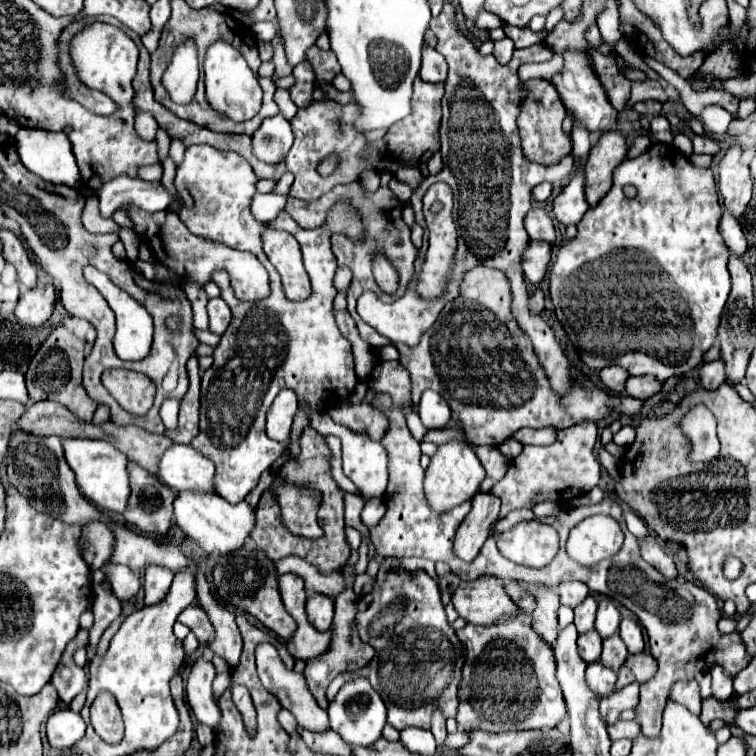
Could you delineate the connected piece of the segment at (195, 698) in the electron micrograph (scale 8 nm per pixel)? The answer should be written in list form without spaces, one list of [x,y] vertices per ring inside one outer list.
[[[198,659],[190,671],[186,685],[186,699],[196,715],[196,719],[208,727],[216,727],[222,719],[222,711],[218,701],[214,699],[212,681],[216,677],[216,669],[208,659]]]

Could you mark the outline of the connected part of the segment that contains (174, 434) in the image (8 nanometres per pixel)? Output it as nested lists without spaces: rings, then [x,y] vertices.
[[[190,373],[190,377],[192,377],[192,385],[180,403],[178,429],[164,431],[164,435],[172,443],[186,443],[188,445],[190,439],[194,439],[194,435],[198,433],[198,409],[200,409],[200,385],[198,385],[198,381],[200,381],[200,375]]]

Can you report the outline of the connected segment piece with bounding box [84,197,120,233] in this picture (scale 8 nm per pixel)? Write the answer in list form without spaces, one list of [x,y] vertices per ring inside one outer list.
[[[88,197],[84,207],[84,227],[90,233],[106,233],[106,231],[120,231],[120,227],[112,219],[104,219],[98,209],[98,199]]]

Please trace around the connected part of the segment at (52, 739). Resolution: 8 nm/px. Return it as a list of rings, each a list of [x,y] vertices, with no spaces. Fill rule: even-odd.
[[[58,709],[48,719],[48,743],[54,749],[70,749],[84,737],[86,723],[80,717],[80,713],[74,713],[72,709]]]

